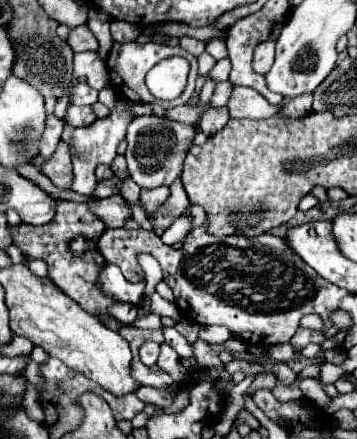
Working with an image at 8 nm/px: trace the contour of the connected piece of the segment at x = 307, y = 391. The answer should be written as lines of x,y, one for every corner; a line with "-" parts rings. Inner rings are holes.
303,378
301,382
299,382
299,388
301,388
301,392
303,392
303,396
305,398
309,398
309,400
313,400
313,402
317,402
317,406
327,406
327,402
329,402
329,396
323,392
323,386
321,386
321,382
319,380
313,380
313,378

